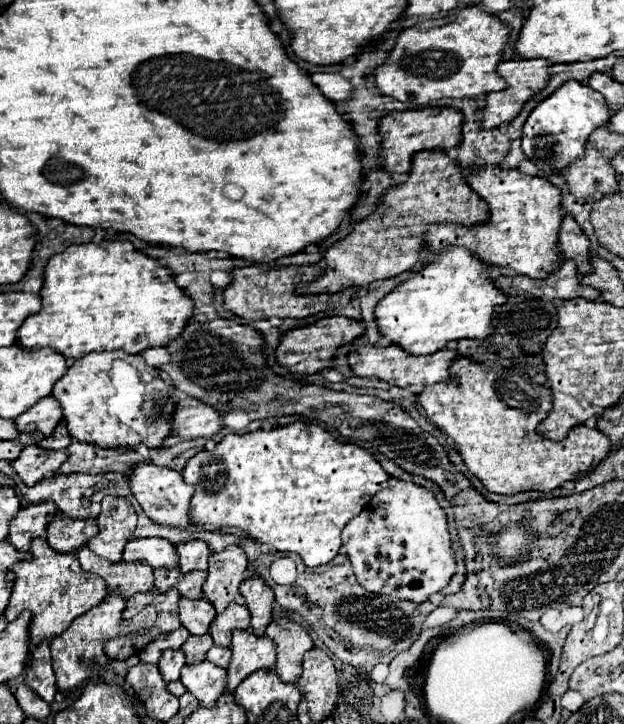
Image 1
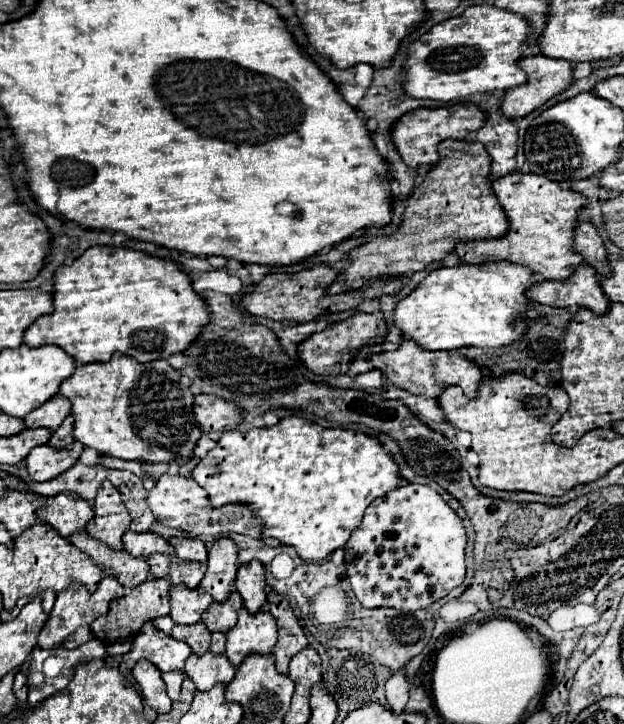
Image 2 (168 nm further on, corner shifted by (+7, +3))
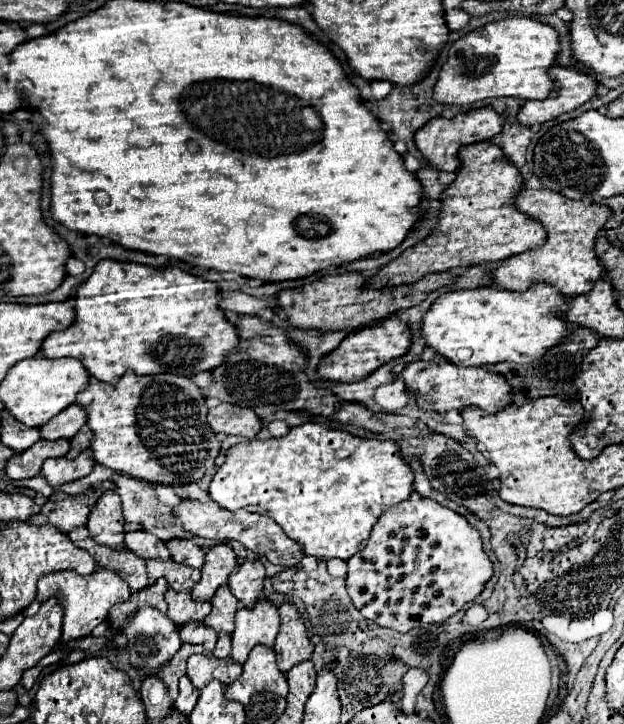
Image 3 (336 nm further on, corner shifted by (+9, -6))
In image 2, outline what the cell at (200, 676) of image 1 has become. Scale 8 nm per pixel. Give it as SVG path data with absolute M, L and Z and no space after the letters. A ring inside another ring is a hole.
M205 652L203 656L191 654L185 664L185 674L195 682L197 690L209 690L215 684L229 684L235 676L235 668L225 654Z

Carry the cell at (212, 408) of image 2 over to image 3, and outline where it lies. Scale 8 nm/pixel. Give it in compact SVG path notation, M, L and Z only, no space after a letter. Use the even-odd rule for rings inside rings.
M221 403L207 413L207 423L215 433L241 435L253 439L261 429L261 419L247 407Z

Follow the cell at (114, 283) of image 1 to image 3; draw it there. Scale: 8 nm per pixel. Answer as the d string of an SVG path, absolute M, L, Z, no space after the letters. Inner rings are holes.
M103 259L95 265L93 273L75 289L75 321L65 331L55 331L45 337L41 353L49 359L75 357L79 359L91 377L115 383L127 369L137 375L175 373L193 375L199 371L211 371L223 363L225 355L237 347L235 327L223 317L217 305L217 283L203 281L177 267L155 269L131 261Z

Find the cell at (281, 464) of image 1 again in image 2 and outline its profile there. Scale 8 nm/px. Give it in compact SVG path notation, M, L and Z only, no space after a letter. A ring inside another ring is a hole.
M289 416L271 428L225 432L207 458L193 470L193 480L207 490L215 508L227 502L247 504L253 514L265 522L265 536L293 546L303 560L317 562L347 544L351 532L359 528L365 508L375 498L383 498L395 490L401 476L397 462L391 452L381 446L379 438L353 430L323 428L305 418Z

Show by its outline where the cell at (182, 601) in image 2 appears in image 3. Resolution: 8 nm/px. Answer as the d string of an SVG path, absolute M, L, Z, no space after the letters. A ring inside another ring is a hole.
M169 589L165 593L165 601L169 605L167 617L171 621L175 621L175 625L185 625L187 621L203 623L203 619L211 611L211 605L209 603L197 603L197 601L193 601L191 593L187 593L187 591L177 593L177 591Z

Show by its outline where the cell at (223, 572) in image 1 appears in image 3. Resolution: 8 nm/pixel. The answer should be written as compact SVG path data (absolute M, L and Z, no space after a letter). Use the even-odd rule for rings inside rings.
M219 543L211 547L205 557L205 565L201 569L201 581L191 591L195 601L211 601L215 591L229 581L229 575L235 567L237 557L229 545Z

